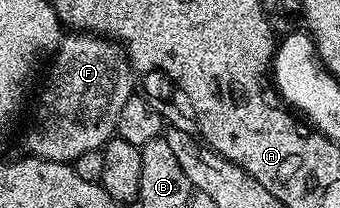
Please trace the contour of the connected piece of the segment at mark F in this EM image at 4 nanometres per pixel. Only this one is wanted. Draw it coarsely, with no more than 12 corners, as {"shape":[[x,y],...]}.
{"shape":[[66,34],[34,159],[72,164],[114,138],[135,76],[121,44]]}

